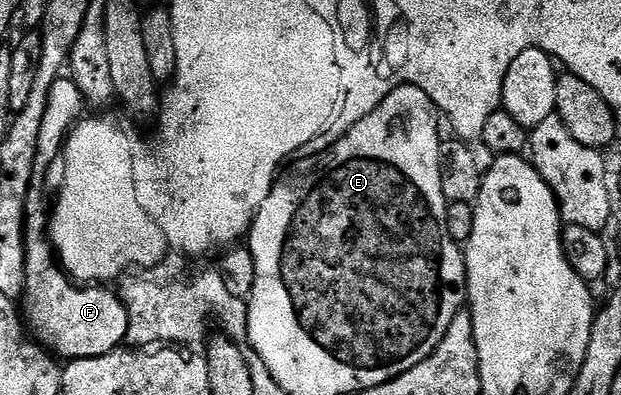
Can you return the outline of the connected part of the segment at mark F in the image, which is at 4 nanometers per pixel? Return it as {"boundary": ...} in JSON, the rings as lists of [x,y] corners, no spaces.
{"boundary":[[[60,78],[53,84],[49,92],[48,109],[41,123],[41,135],[37,137],[37,158],[31,183],[31,191],[35,194],[27,200],[21,235],[24,250],[21,308],[25,313],[26,327],[48,352],[67,362],[97,358],[116,351],[126,341],[129,326],[127,306],[116,293],[114,296],[106,292],[103,286],[80,286],[63,271],[55,245],[49,239],[49,208],[43,205],[39,197],[39,191],[47,180],[47,171],[54,166],[58,156],[60,159],[67,137],[84,115],[83,108],[85,101],[81,90],[77,90],[70,78]]]}

